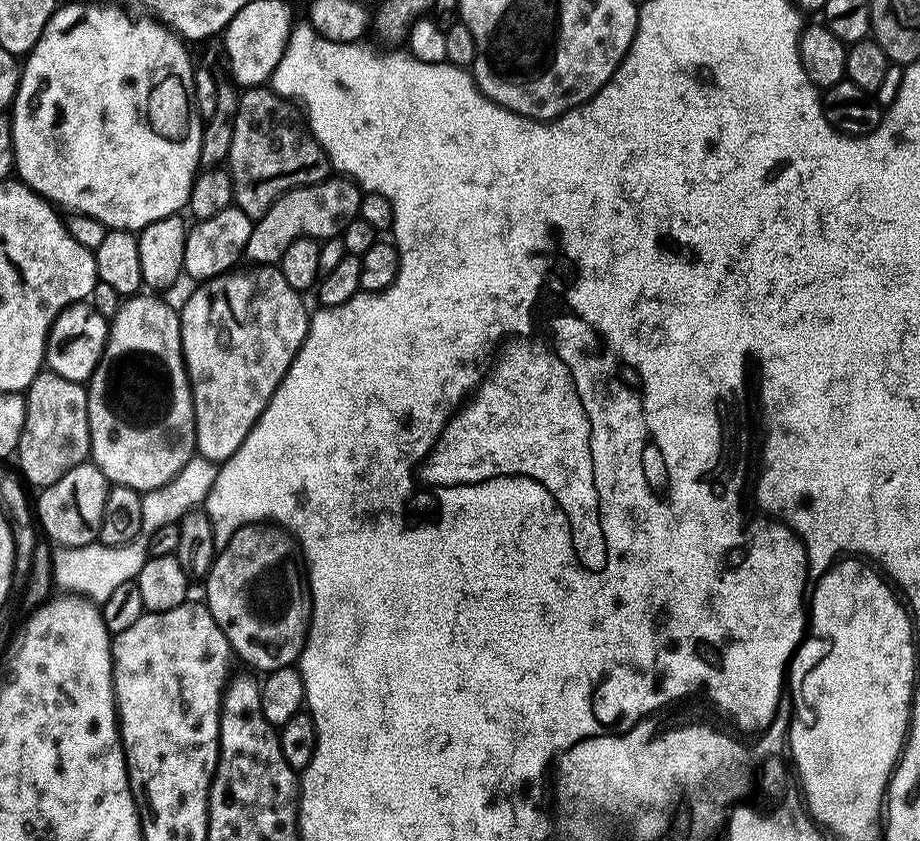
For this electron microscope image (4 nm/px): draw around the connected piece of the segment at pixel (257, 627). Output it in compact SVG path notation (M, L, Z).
M247 524L245 528L239 528L230 542L217 551L216 560L208 572L206 587L206 607L214 622L218 622L226 634L233 653L239 659L241 656L246 663L261 668L264 674L295 665L299 661L300 651L308 636L308 622L312 619L312 597L298 559L297 545L283 528L260 524Z

